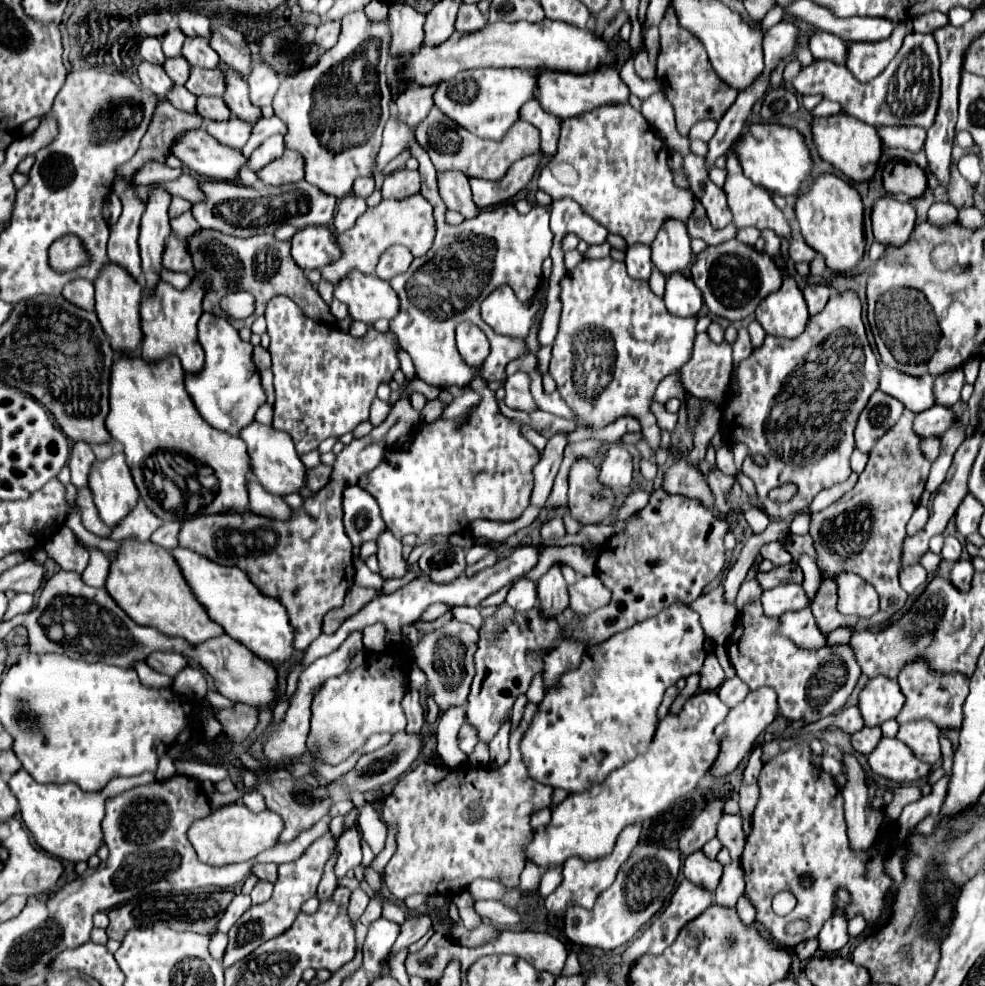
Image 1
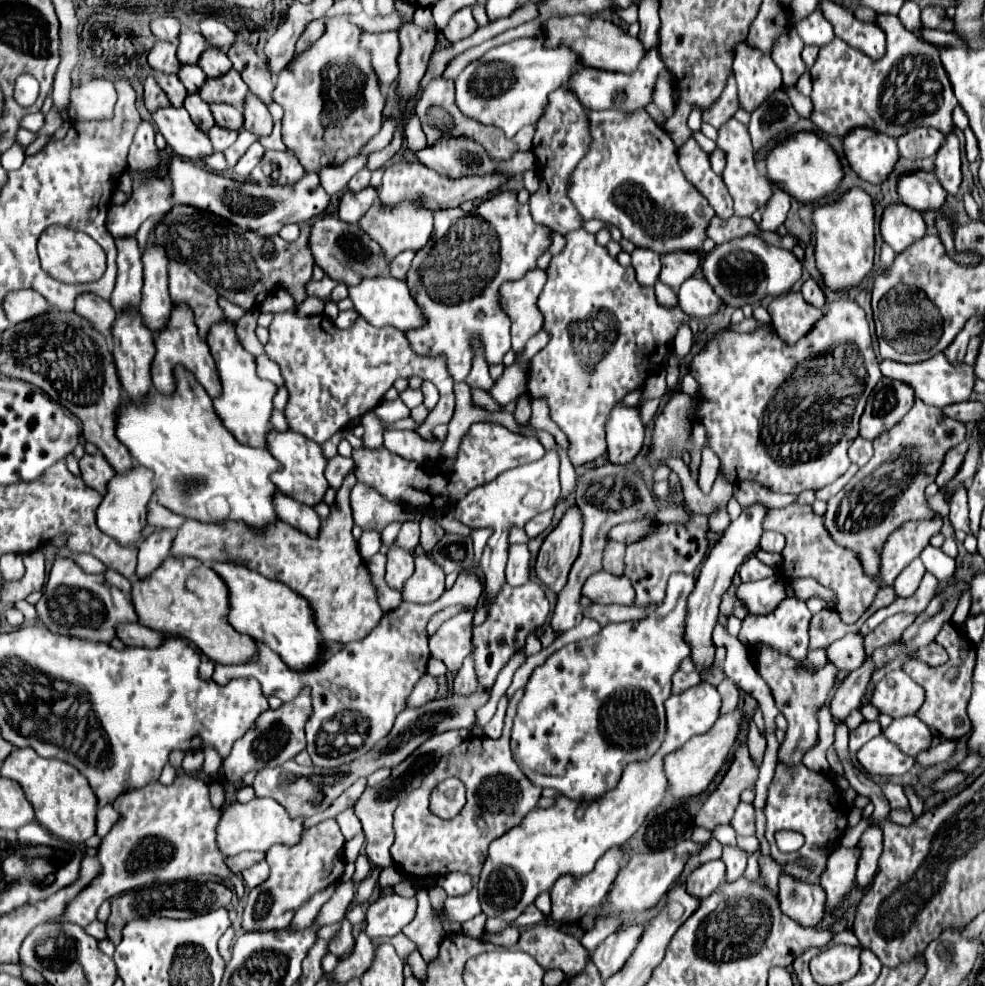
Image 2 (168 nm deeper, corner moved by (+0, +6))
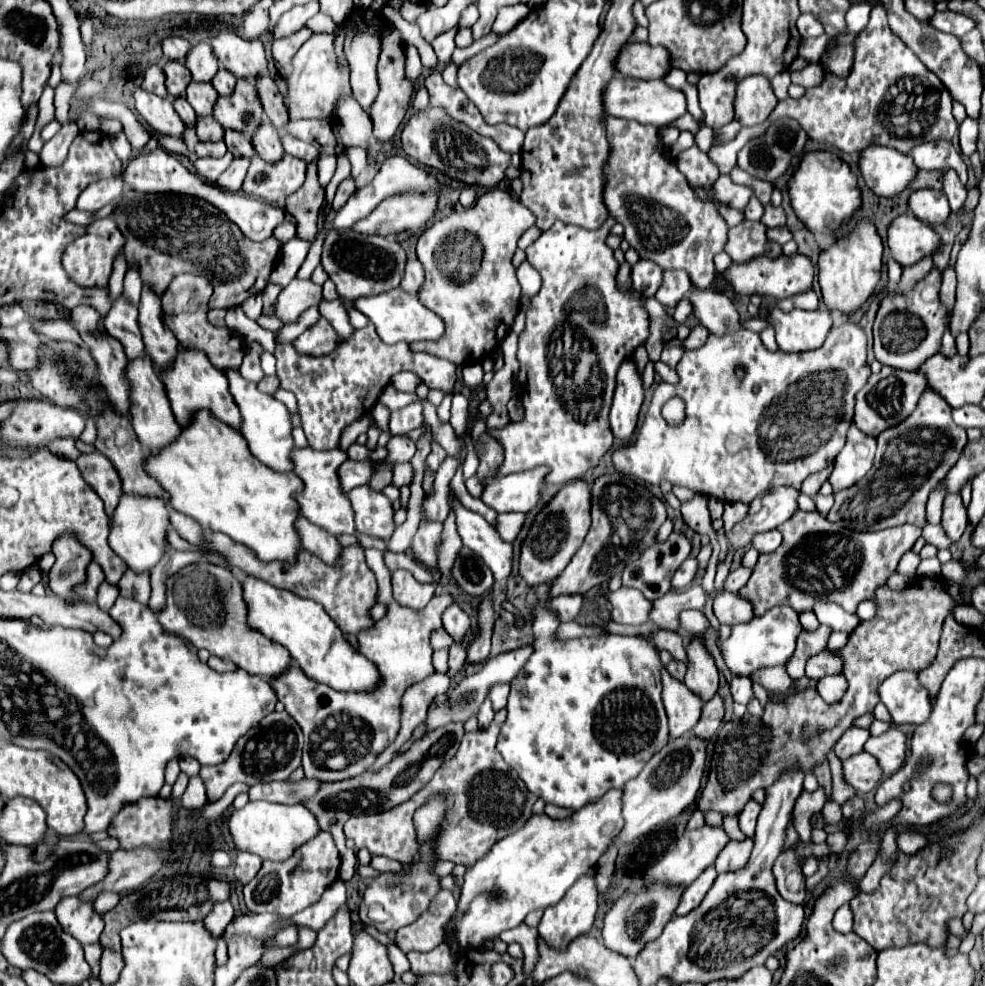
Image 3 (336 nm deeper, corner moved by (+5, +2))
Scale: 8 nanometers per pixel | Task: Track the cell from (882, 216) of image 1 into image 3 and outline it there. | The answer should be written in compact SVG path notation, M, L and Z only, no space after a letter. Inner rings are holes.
M911 212L893 220L887 236L889 236L891 256L901 266L913 266L921 258L933 256L941 248L941 238L931 228L931 224L921 222Z

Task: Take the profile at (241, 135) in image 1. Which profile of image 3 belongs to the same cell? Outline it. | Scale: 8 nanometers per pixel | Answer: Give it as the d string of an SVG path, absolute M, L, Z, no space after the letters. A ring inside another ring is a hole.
M201 142L199 144L199 156L223 156L227 150L225 150L225 142L219 142L219 144L211 144L211 142Z

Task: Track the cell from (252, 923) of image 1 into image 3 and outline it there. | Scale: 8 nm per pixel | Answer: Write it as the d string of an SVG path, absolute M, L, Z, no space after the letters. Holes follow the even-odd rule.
M321 832L299 846L293 858L285 862L265 860L257 876L243 888L245 904L253 914L271 912L283 918L291 918L321 898L325 888L339 876L339 862L339 850L333 842L333 836L329 832Z

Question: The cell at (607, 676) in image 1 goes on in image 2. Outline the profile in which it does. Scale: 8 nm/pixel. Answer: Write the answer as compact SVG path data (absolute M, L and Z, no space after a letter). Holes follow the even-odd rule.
M672 574L670 576L670 582L668 582L668 590L666 590L664 602L658 604L656 610L652 610L648 616L644 616L640 620L630 620L630 622L608 624L596 636L560 648L542 666L538 666L532 672L532 676L530 676L530 680L526 684L524 698L518 704L518 712L516 712L514 726L512 726L512 740L510 740L514 760L522 768L522 772L526 774L528 780L532 780L540 788L554 788L558 794L564 794L564 796L574 798L574 800L594 800L594 798L600 798L606 790L612 790L618 784L618 780L622 776L622 770L624 770L624 766L628 762L650 758L658 750L658 746L662 744L664 732L666 732L664 700L670 696L672 674L680 668L680 664L682 664L684 658L690 658L690 646L688 646L684 634L686 634L686 616L688 616L688 602L686 600L688 600L688 594L694 590L694 582L696 582L694 576L688 576L688 574Z

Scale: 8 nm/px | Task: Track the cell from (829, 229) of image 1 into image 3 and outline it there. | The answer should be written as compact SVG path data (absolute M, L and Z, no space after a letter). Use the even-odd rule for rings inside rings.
M869 220L857 224L855 232L841 238L835 246L827 248L819 256L819 284L823 290L823 300L829 304L831 310L839 310L845 316L859 310L869 296L873 294L875 286L881 280L883 268L883 242Z

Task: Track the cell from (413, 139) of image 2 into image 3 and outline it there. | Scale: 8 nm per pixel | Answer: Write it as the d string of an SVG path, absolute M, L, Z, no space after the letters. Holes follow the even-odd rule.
M421 86L417 92L415 92L415 98L413 98L413 112L421 112L429 106L429 94L427 94L427 88Z

